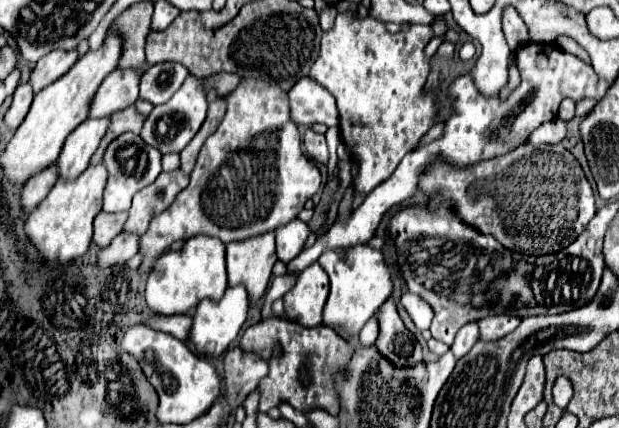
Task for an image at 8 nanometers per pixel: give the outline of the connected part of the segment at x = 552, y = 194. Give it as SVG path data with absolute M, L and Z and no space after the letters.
M519 145L507 155L485 159L459 171L435 157L419 177L425 197L441 189L465 223L493 235L503 247L525 255L557 253L571 245L595 215L595 197L579 161L557 145Z

